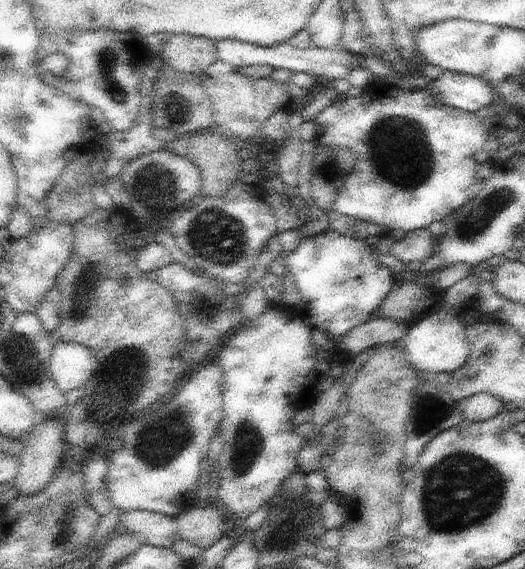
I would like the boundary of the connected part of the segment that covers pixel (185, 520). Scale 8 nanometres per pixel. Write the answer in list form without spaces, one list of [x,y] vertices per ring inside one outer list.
[[[213,504],[204,508],[196,506],[180,513],[176,518],[178,534],[202,550],[208,550],[224,534],[224,512]]]

